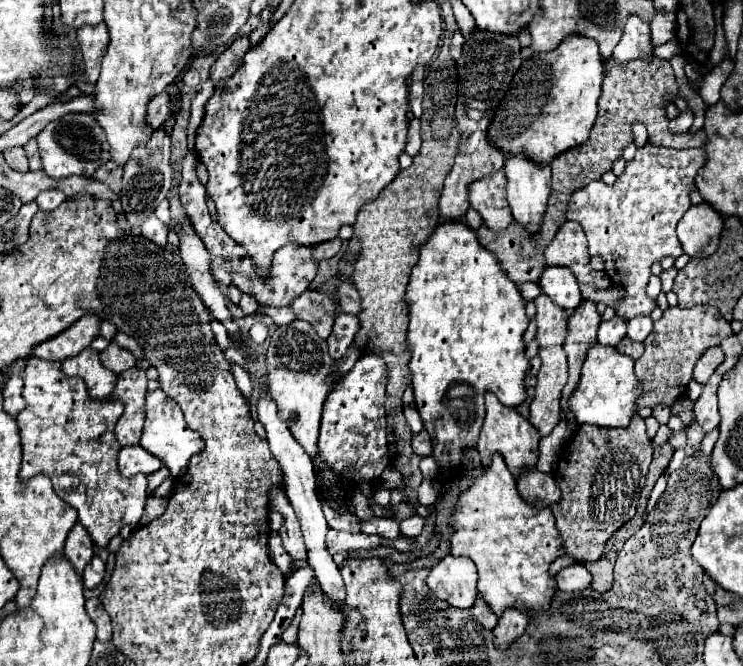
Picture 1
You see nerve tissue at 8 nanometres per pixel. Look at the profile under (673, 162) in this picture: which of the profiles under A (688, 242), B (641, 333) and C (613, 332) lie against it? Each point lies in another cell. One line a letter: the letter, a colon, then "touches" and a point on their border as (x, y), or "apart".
A: touches (676, 228)
B: touches (638, 316)
C: touches (621, 318)

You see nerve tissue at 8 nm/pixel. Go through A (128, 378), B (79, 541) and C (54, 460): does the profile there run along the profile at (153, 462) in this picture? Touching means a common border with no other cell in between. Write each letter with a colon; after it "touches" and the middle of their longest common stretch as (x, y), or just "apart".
A: touches (130, 445)
B: apart
C: touches (119, 469)

